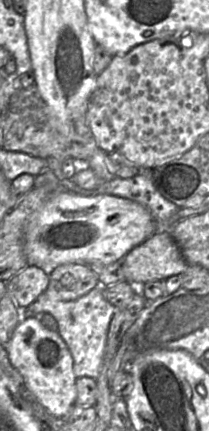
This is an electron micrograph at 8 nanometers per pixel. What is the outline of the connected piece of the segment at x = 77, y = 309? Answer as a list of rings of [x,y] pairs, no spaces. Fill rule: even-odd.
[[[97,285],[86,295],[70,301],[56,299],[53,288],[47,288],[26,307],[30,307],[32,317],[39,313],[49,313],[55,318],[57,331],[72,354],[75,376],[97,379],[103,362],[110,321],[116,312],[116,308],[105,299],[103,287]]]

